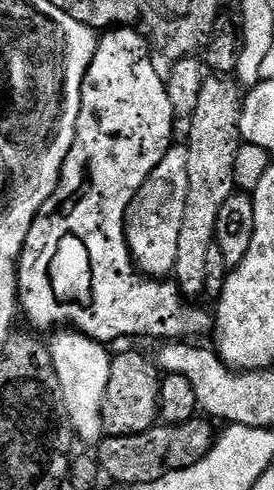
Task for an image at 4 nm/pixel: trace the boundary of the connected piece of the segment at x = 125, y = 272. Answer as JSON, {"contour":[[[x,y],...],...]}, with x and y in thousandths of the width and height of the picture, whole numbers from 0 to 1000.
{"contour":[[[438,53],[380,63],[358,76],[347,114],[303,161],[274,288],[230,333],[215,376],[150,420],[62,533],[62,612],[117,671],[266,665],[299,686],[394,706],[460,686],[555,686],[595,698],[653,698],[697,690],[682,686],[734,684],[777,661],[774,639],[723,629],[712,622],[723,618],[686,616],[650,580],[609,567],[526,563],[493,545],[464,500],[464,424],[595,316],[628,302],[624,276],[646,251],[599,157],[588,147],[580,155],[551,124],[555,100],[544,90],[536,100],[533,86],[493,61],[478,53]]]}

